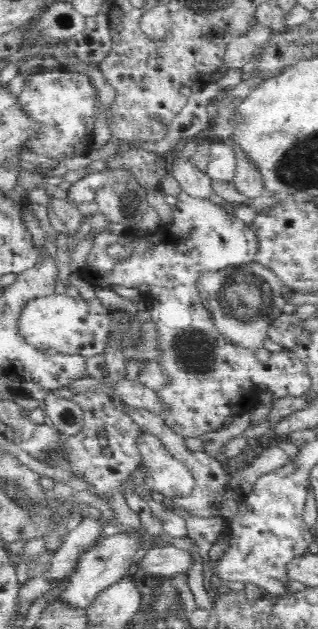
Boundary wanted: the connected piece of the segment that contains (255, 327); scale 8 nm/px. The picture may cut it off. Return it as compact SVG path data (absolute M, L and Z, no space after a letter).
M256 260L199 275L201 301L211 314L216 330L234 347L247 351L266 349L264 341L268 339L270 324L283 313L286 296L294 293L296 290L288 288L275 271Z

